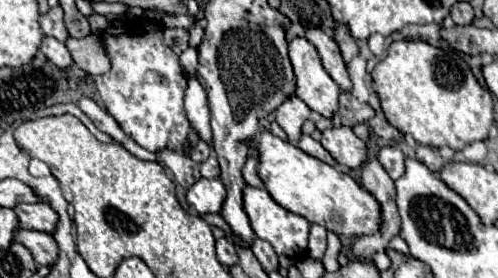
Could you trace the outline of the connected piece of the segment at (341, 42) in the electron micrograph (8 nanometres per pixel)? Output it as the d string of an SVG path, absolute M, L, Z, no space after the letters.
M337 25L337 27L335 27L335 41L337 41L339 49L341 49L341 55L343 55L345 63L349 63L349 61L359 53L357 41L349 35L349 27Z

